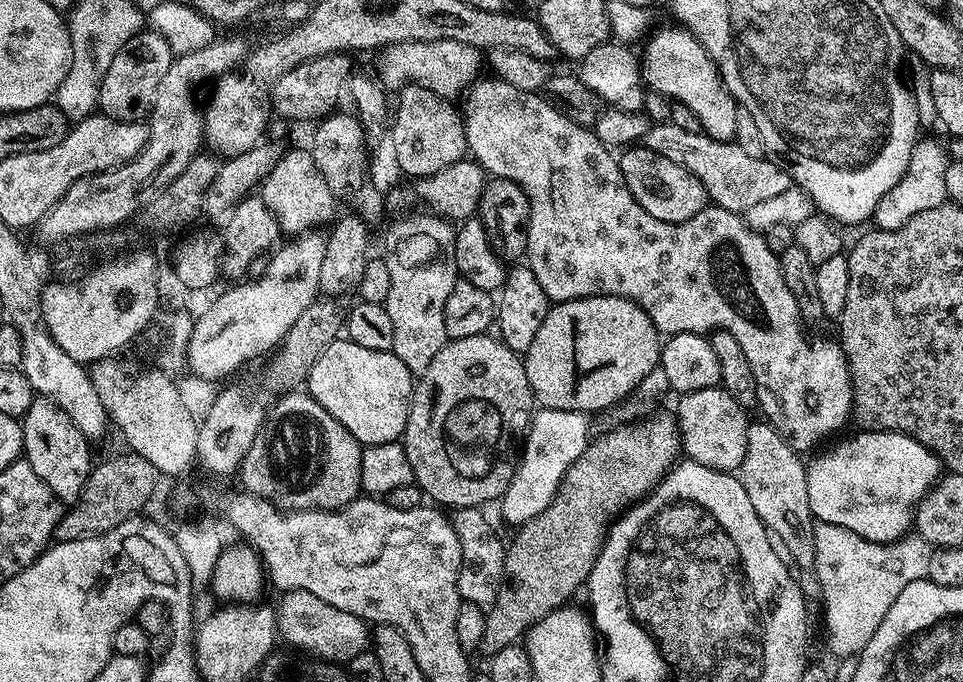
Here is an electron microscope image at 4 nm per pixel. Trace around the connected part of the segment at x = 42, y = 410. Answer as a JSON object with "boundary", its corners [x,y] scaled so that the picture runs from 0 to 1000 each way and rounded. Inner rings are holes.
{"boundary":[[[37,581],[33,592],[27,601],[23,613],[25,623],[25,667],[24,673],[35,683],[35,695],[67,740],[74,742],[82,733],[87,723],[87,710],[91,704],[91,695],[98,685],[92,645],[87,641],[85,630],[77,625],[73,607],[69,607],[54,587],[46,581]]]}

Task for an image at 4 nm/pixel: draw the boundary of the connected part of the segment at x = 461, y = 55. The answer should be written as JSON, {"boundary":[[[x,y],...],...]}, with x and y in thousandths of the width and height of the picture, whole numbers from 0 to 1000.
{"boundary":[[[422,59],[417,65],[402,66],[394,81],[396,82],[393,117],[400,130],[414,132],[421,125],[433,123],[442,132],[451,132],[451,138],[466,144],[474,144],[477,135],[485,136],[491,128],[490,116],[498,106],[498,94],[501,100],[499,72],[470,59]]]}

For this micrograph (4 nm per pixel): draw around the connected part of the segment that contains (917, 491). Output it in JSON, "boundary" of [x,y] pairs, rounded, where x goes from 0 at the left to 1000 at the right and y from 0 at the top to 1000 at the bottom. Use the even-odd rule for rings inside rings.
{"boundary":[[[893,630],[890,635],[890,639],[885,639],[882,645],[870,647],[857,663],[848,661],[848,669],[843,676],[838,676],[837,724],[841,730],[841,748],[852,768],[874,771],[879,777],[887,777],[887,783],[903,795],[924,798],[944,779],[949,762],[949,743],[976,702],[978,682],[976,673],[965,663],[962,654],[936,633]]]}

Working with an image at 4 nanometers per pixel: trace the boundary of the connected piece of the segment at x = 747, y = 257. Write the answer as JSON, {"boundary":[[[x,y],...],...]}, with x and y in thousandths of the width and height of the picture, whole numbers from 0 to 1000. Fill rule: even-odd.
{"boundary":[[[506,114],[497,123],[487,139],[490,154],[484,158],[482,189],[486,204],[486,221],[489,233],[493,235],[508,260],[519,260],[537,268],[549,292],[550,317],[548,328],[548,361],[546,387],[555,396],[555,408],[559,408],[559,419],[567,425],[570,441],[580,443],[584,440],[603,440],[610,434],[645,434],[664,446],[667,455],[679,472],[679,478],[686,490],[703,493],[709,487],[726,487],[738,490],[745,487],[757,487],[766,496],[766,507],[771,507],[771,519],[775,519],[775,531],[779,531],[779,543],[783,548],[785,562],[785,591],[788,603],[793,603],[796,620],[806,629],[812,644],[818,647],[818,652],[826,663],[838,664],[838,657],[846,658],[855,639],[868,633],[876,620],[882,620],[884,603],[884,563],[881,554],[880,534],[876,529],[876,515],[871,503],[852,504],[848,510],[842,510],[839,499],[835,494],[831,456],[825,443],[825,434],[820,425],[816,425],[816,413],[812,413],[812,396],[810,394],[810,377],[801,370],[796,361],[794,348],[790,342],[782,340],[773,327],[772,315],[759,311],[753,305],[732,302],[721,320],[717,320],[707,328],[697,328],[680,323],[654,284],[654,273],[646,261],[643,233],[638,227],[637,218],[627,211],[619,201],[614,186],[602,182],[595,174],[589,163],[576,158],[578,154],[572,145],[564,147],[561,135],[543,135],[538,126],[530,126],[525,120],[514,114]]]}

